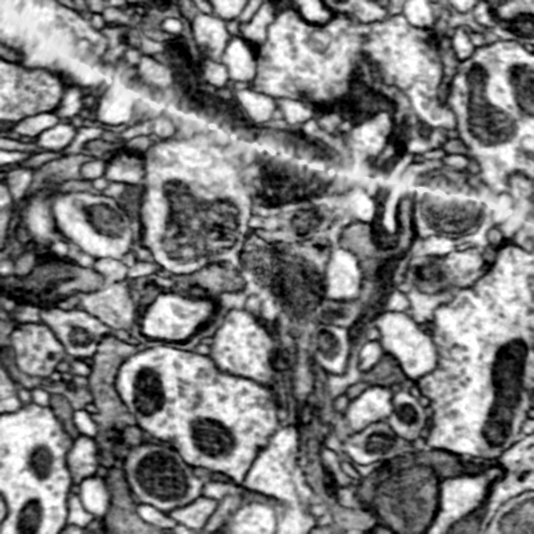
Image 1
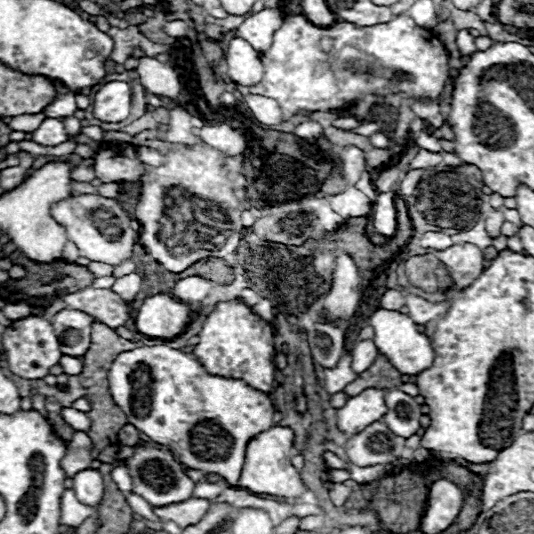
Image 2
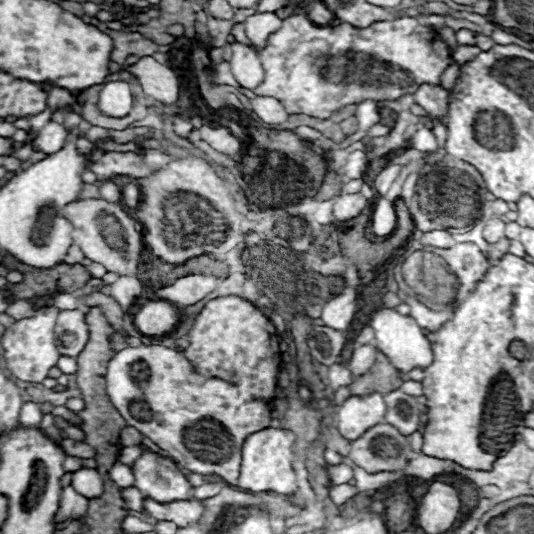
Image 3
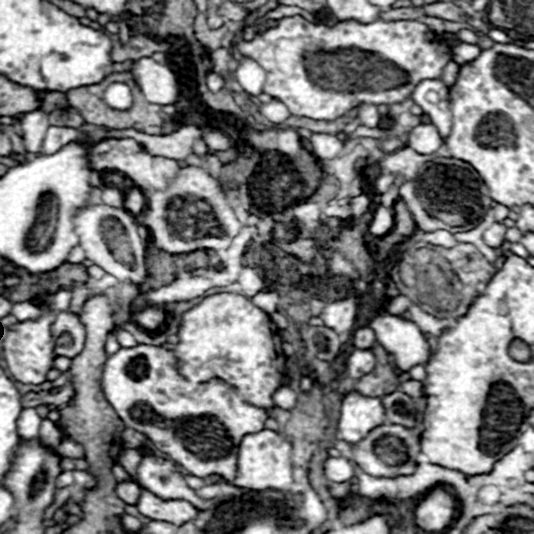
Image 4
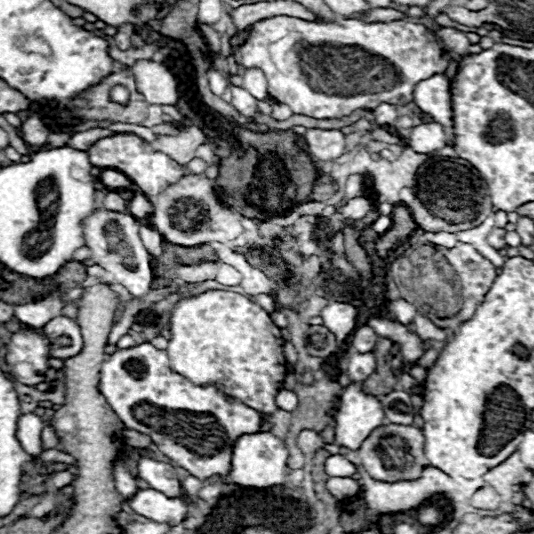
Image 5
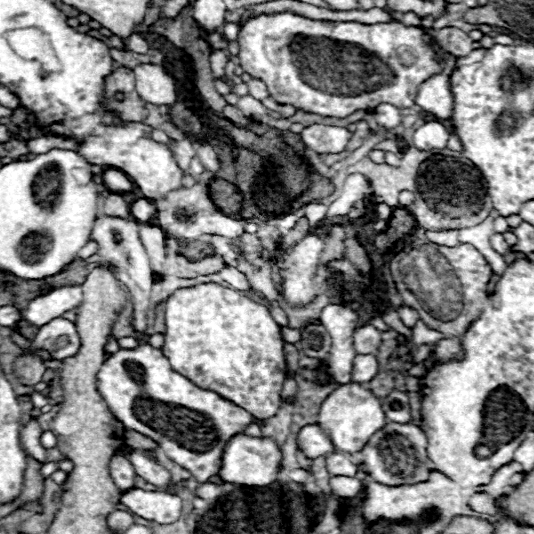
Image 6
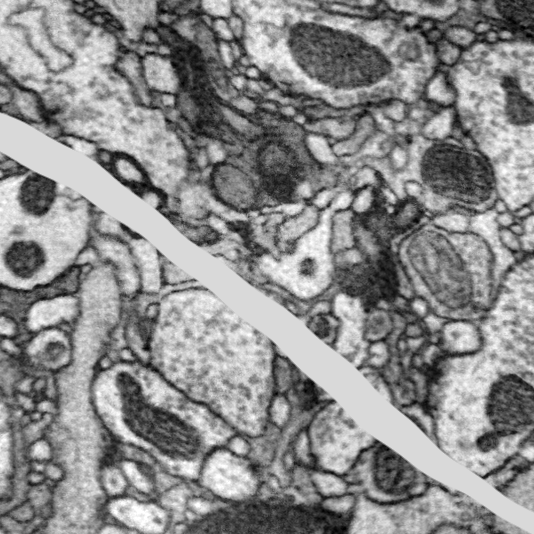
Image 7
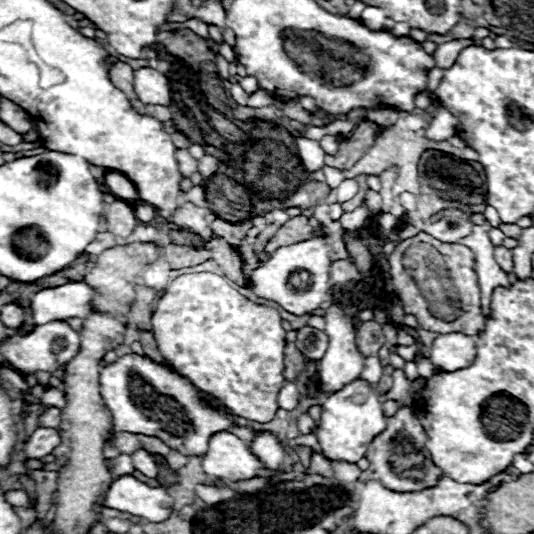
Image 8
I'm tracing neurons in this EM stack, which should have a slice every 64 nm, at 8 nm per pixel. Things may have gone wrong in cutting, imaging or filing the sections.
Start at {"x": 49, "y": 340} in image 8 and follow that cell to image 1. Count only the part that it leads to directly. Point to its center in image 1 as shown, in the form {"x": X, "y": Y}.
{"x": 81, "y": 333}

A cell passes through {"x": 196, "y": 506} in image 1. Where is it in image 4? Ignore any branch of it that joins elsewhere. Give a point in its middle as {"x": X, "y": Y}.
{"x": 177, "y": 512}

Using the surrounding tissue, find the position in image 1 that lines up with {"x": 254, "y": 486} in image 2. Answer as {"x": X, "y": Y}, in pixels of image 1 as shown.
{"x": 259, "y": 488}

